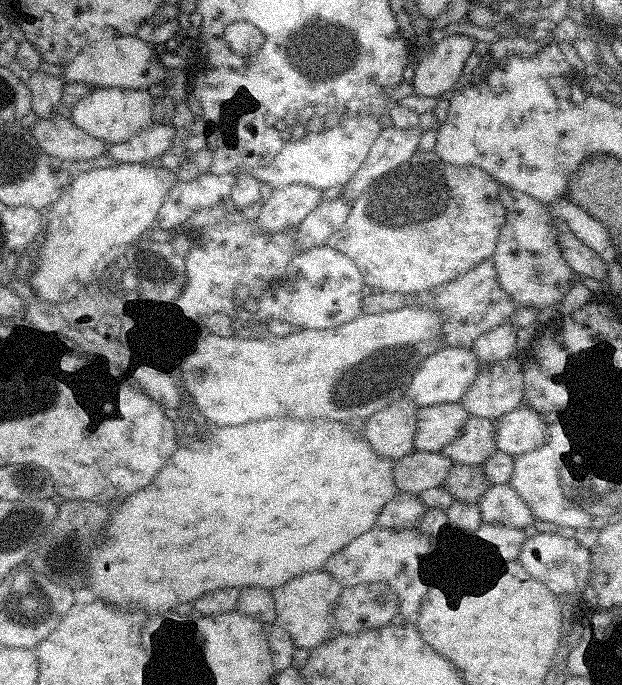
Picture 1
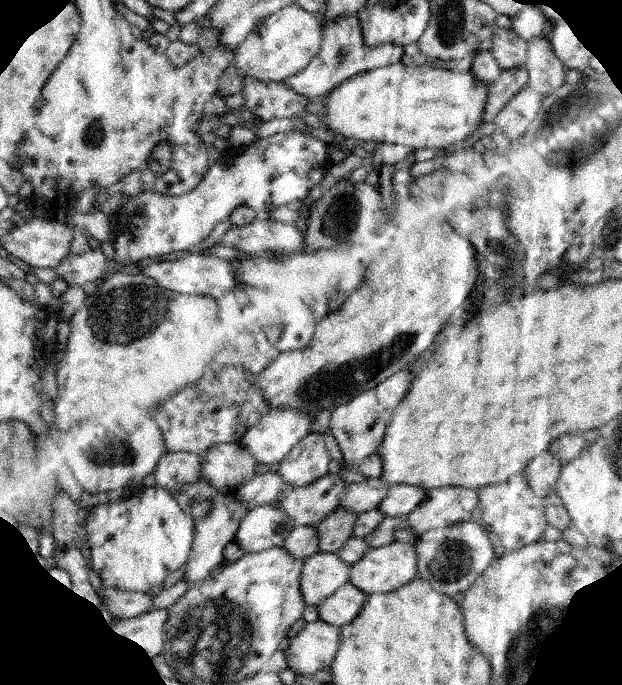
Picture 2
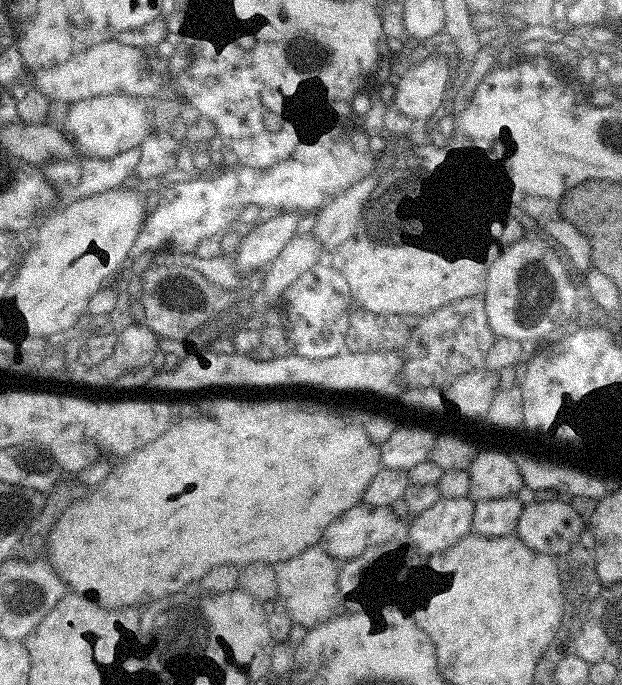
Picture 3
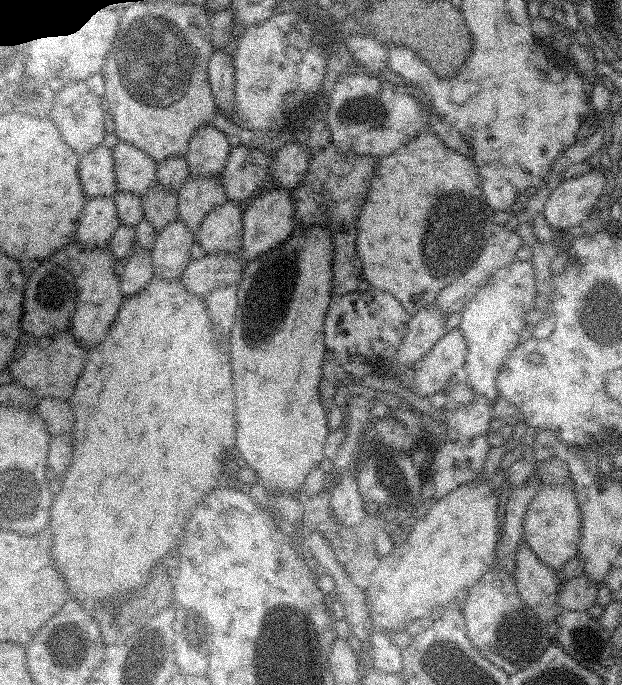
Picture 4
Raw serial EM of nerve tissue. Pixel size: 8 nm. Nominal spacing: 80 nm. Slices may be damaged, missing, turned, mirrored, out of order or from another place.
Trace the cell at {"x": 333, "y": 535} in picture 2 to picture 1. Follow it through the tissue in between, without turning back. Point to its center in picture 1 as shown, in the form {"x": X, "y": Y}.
{"x": 465, "y": 482}

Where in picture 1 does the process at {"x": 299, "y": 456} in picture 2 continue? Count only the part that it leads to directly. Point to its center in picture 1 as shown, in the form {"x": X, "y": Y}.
{"x": 436, "y": 425}

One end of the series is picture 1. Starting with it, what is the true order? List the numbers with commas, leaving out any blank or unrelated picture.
1, 4, 3, 2

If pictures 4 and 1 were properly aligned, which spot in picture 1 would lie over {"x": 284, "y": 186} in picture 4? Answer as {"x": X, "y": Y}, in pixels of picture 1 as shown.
{"x": 468, "y": 358}

